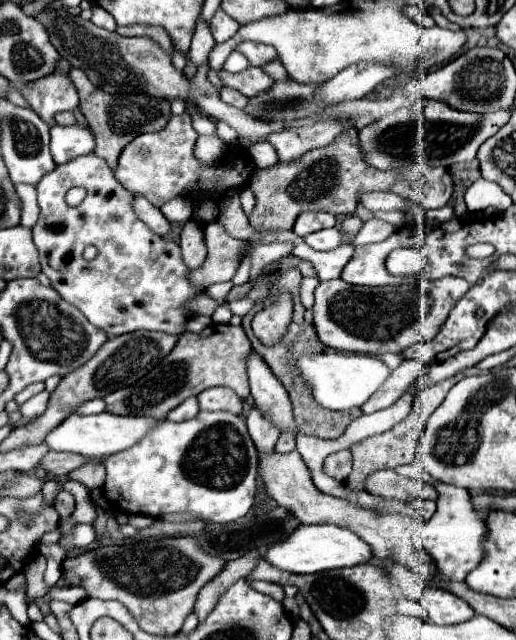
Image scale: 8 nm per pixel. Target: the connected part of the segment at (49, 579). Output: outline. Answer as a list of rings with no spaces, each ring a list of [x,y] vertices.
[[[47,558],[47,570],[45,570],[45,582],[53,586],[61,578],[61,564],[55,562],[55,558]]]

